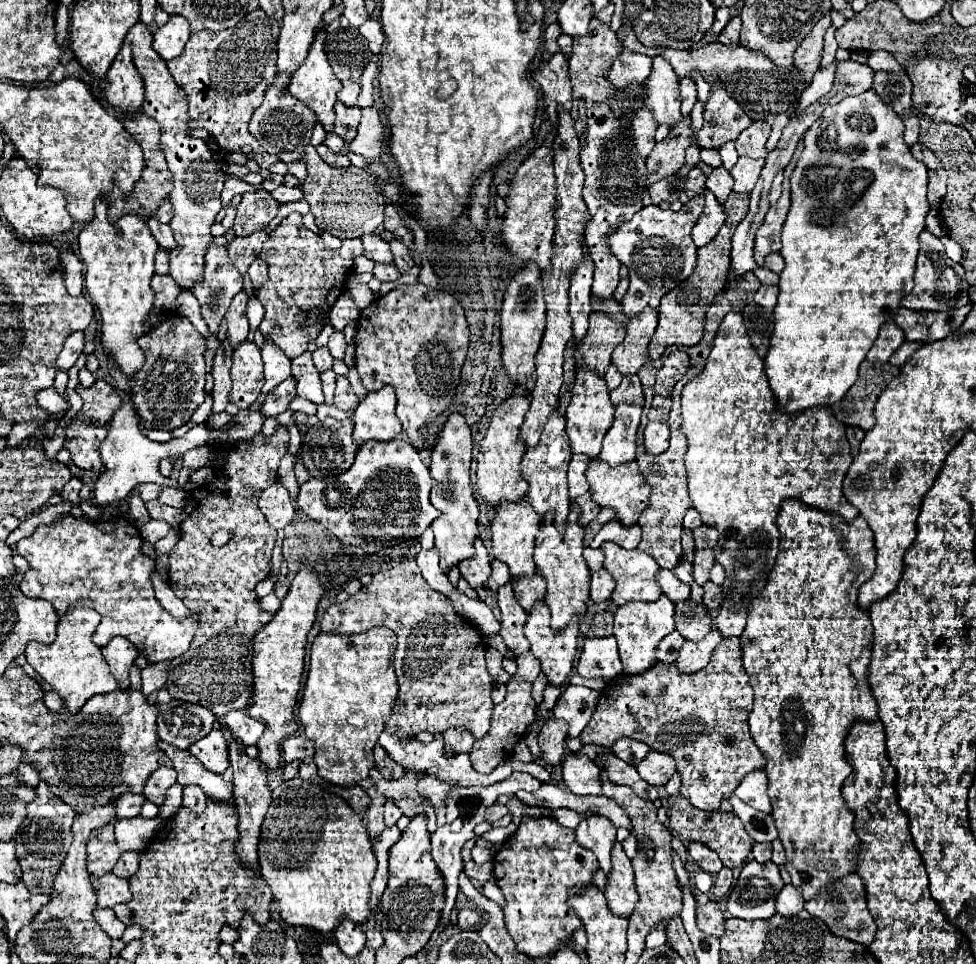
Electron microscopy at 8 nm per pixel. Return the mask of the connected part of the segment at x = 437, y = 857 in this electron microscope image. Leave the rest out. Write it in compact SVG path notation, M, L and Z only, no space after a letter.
M513 772L509 778L505 778L503 782L497 782L493 786L473 786L473 788L457 788L453 790L449 796L447 796L447 822L445 826L437 828L435 834L431 834L431 854L433 854L433 860L435 864L439 866L443 878L445 878L445 908L443 908L443 914L441 914L441 924L447 926L449 924L449 914L453 910L453 904L455 904L455 898L457 898L457 878L459 878L459 872L463 872L463 864L461 864L461 848L463 844L473 838L473 828L483 822L483 814L485 814L485 808L489 804L495 802L497 796L501 794L515 794L517 790L525 790L525 792L535 792L537 788L541 786L541 782L537 778L533 778L531 774L525 774L525 772Z

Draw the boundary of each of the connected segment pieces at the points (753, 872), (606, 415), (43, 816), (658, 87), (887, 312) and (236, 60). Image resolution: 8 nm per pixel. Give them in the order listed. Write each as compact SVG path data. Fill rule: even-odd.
M755 860L745 862L743 870L739 874L739 880L727 898L727 912L733 918L741 918L741 920L767 920L775 914L775 898L777 898L781 888L783 888L783 880L779 876L777 864L767 862L763 866Z
M579 368L575 374L573 388L571 388L571 402L565 412L571 452L585 454L589 458L597 458L601 452L603 436L607 434L607 430L613 422L613 412L615 412L615 406L609 400L609 390L607 390L605 380L587 368Z
M47 782L37 784L37 798L27 806L27 818L19 826L15 836L17 844L17 858L23 872L25 884L31 892L45 892L51 894L53 890L53 876L57 874L69 846L71 846L71 824L75 818L75 808L71 804L57 798Z
M661 56L653 60L653 70L647 78L647 86L649 90L647 90L645 108L649 108L657 124L665 124L669 126L669 130L675 128L675 124L679 124L681 120L679 82L671 64Z
M867 90L859 96L849 96L841 100L839 104L827 106L823 114L813 122L813 126L805 132L805 148L791 176L791 210L781 228L781 242L783 242L781 256L785 260L785 268L779 274L779 300L773 310L775 330L771 336L769 352L765 356L765 374L775 394L777 410L785 414L795 414L815 406L831 406L837 400L841 400L847 394L847 390L855 384L857 370L861 362L865 360L865 354L873 346L877 332L881 330L885 322L895 318L903 296L907 296L913 290L913 272L915 272L915 260L919 250L917 236L925 228L925 216L929 212L927 168L923 162L913 160L909 146L903 142L903 130L905 130L903 120L891 110L891 106L887 108L887 104L875 94L875 90Z
M255 8L233 28L221 32L201 30L191 34L183 54L167 62L169 74L187 94L191 128L205 128L215 138L229 164L245 164L247 154L241 152L243 146L251 146L253 158L261 168L279 162L277 156L261 150L259 142L247 128L255 108L263 102L271 80L275 80L277 38L279 22L269 18L261 8Z

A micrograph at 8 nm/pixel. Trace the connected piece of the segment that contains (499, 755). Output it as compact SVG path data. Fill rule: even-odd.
M511 678L507 682L507 696L503 702L495 704L493 708L493 716L491 716L491 728L487 732L487 736L483 740L477 740L473 744L471 750L471 764L477 772L481 774L489 774L493 768L497 768L501 762L509 760L513 754L513 746L523 738L527 726L535 720L535 700L531 696L531 682L527 680L519 680L519 678Z

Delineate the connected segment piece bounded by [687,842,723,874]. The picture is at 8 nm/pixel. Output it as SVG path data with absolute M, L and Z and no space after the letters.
M689 842L687 852L701 866L701 870L705 870L709 874L717 874L723 868L719 856L711 848L707 848L705 844L701 844L701 842Z

